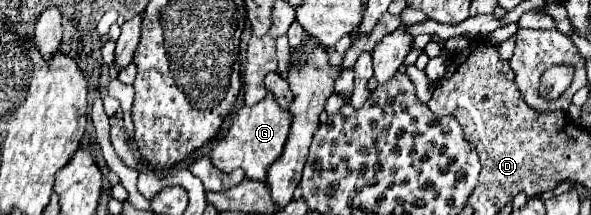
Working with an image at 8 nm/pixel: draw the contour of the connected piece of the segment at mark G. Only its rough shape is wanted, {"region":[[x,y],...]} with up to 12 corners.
{"region":[[273,93],[241,107],[211,163],[265,181],[293,115]]}

